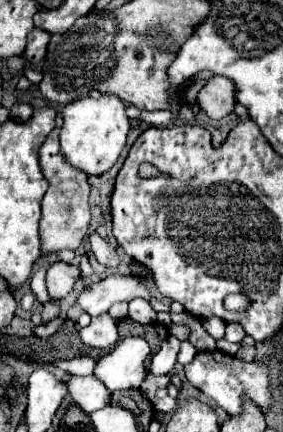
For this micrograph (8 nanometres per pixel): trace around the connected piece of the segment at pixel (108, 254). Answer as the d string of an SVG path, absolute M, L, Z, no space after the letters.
M91 233L89 245L91 245L91 251L93 251L97 263L101 263L101 265L105 265L105 267L117 267L117 265L119 265L117 249L115 249L113 245L109 245L107 241L103 241L97 233Z

